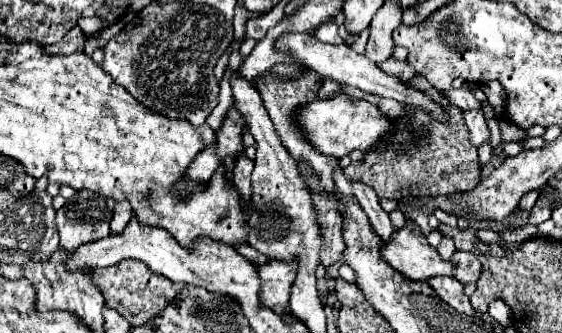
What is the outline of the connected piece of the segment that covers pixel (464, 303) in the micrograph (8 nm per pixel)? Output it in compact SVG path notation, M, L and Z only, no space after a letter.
M431 277L429 285L435 289L435 293L453 309L465 315L473 315L473 307L469 305L469 297L463 293L463 285L453 277Z

